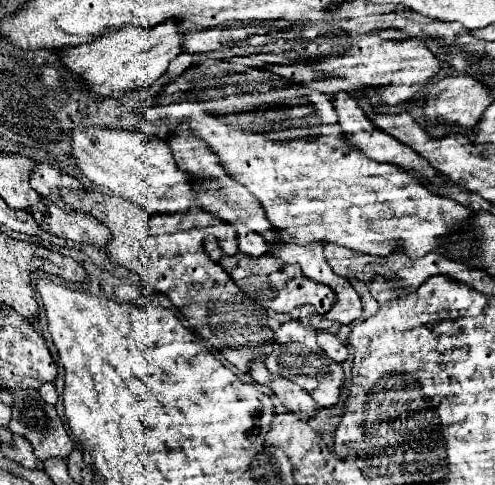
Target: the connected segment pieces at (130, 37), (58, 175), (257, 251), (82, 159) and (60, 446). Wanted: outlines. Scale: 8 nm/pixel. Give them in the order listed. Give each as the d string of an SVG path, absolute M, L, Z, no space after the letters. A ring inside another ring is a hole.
M168 19L152 29L108 29L92 43L82 43L68 47L64 51L64 65L78 73L98 95L112 95L112 91L132 91L152 85L164 71L170 61L182 53L184 33L178 31L176 19Z
M36 163L34 167L34 173L30 177L30 185L44 197L52 199L54 202L58 203L62 209L62 198L58 189L60 187L68 187L72 191L82 191L82 184L72 175L60 171L58 167L52 167L50 163Z
M242 241L238 247L240 247L242 253L252 255L252 257L258 257L258 255L264 255L266 253L268 243L266 241Z
M76 125L70 131L70 153L80 171L98 189L112 191L146 211L158 209L164 213L184 213L194 205L190 177L176 167L170 147L158 137L148 139L138 131Z
M10 389L12 397L14 397L14 407L12 407L12 421L10 421L10 431L12 433L18 433L18 435L24 435L32 447L34 447L34 453L40 461L48 459L48 457L62 457L66 459L72 451L72 441L64 429L64 423L62 419L58 417L54 405L48 405L38 389Z

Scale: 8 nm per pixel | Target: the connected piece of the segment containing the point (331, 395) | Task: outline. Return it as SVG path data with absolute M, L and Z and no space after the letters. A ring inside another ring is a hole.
M286 321L280 325L278 331L274 331L272 341L272 353L264 357L264 365L270 369L270 373L278 373L296 385L300 385L304 391L312 395L312 399L320 407L336 405L340 399L340 387L344 381L344 373L340 363L332 361L316 343L316 331L312 327L304 327L300 321Z

